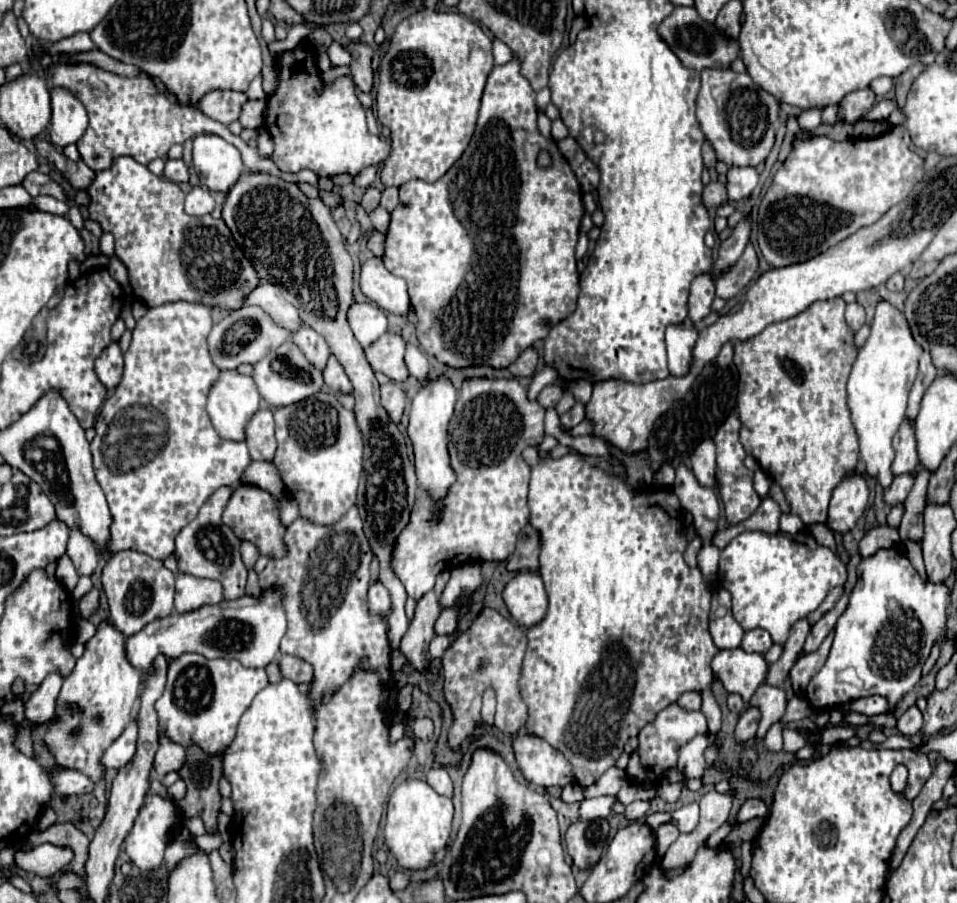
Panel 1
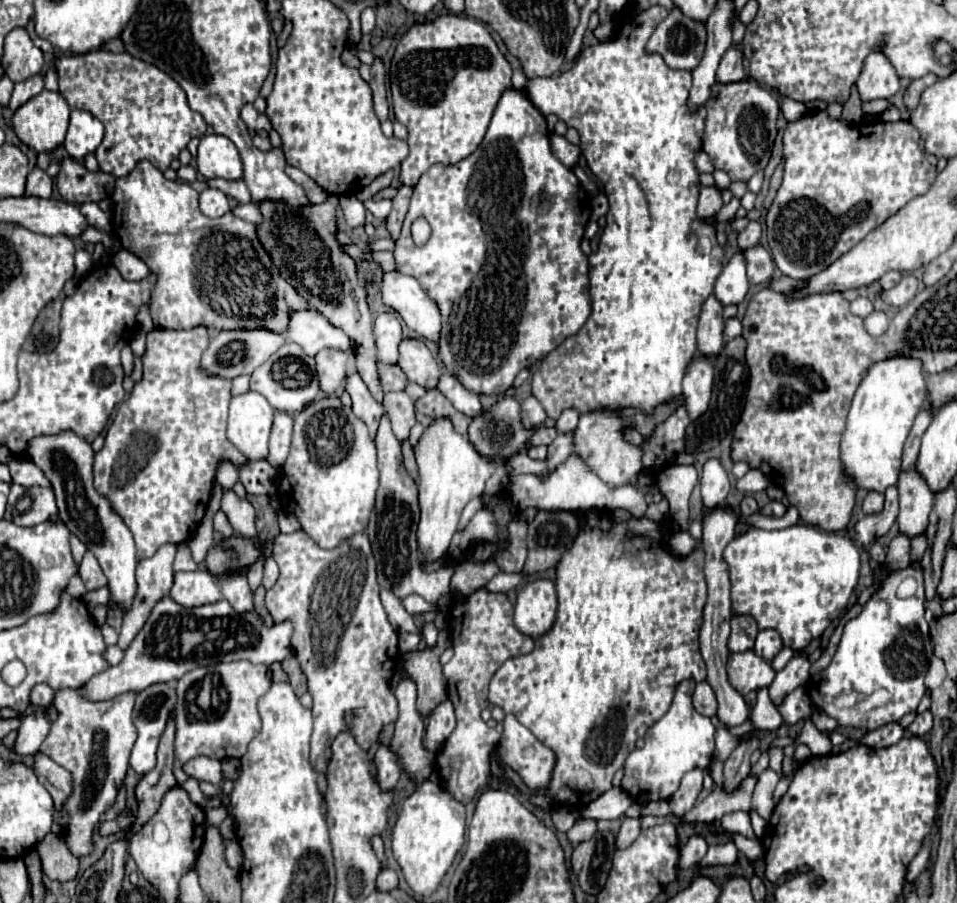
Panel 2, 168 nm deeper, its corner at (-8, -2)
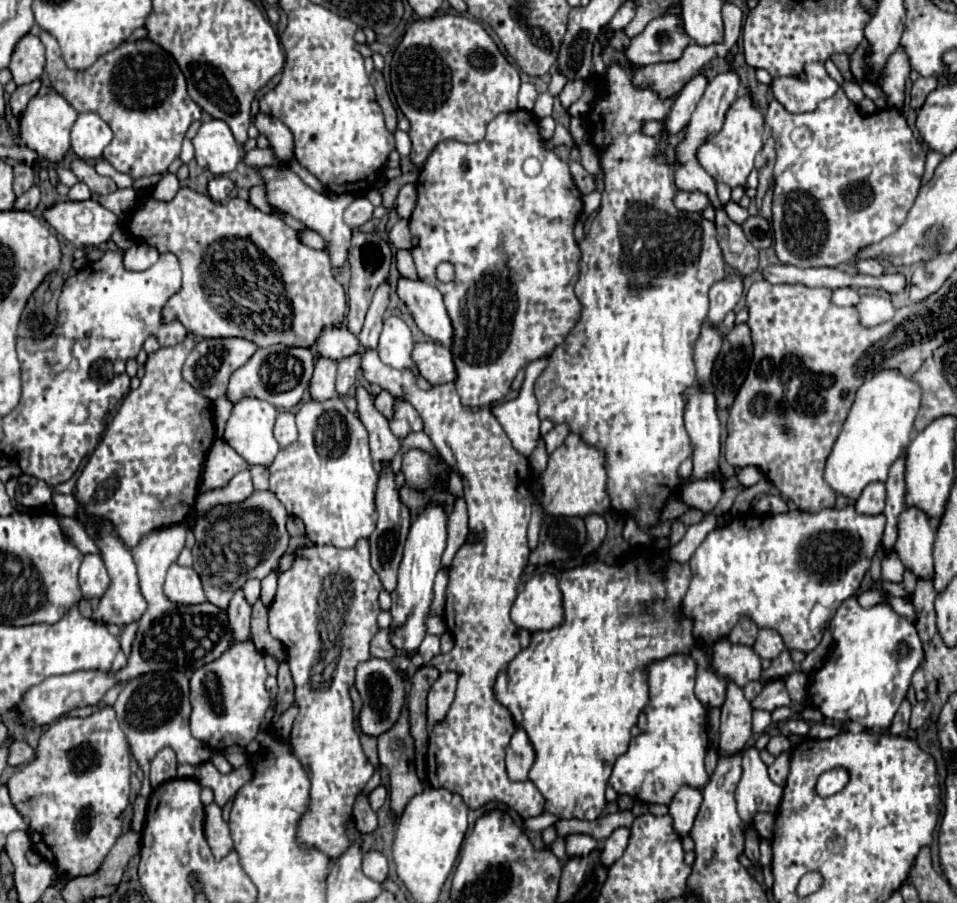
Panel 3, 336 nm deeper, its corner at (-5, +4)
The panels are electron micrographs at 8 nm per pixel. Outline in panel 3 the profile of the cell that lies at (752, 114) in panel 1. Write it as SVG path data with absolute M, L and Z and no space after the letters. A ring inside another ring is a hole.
M742 96L728 110L722 130L710 142L700 146L698 160L716 182L724 182L730 188L744 186L748 174L754 170L754 158L762 148L762 132L764 132L764 114L760 106L754 104L748 96Z

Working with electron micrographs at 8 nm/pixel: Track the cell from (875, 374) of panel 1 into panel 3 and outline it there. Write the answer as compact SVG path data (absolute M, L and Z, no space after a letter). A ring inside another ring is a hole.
M882 370L878 376L858 388L854 406L824 468L824 480L836 494L858 500L864 486L870 482L886 482L890 466L906 452L912 440L912 424L918 406L918 384L896 370Z

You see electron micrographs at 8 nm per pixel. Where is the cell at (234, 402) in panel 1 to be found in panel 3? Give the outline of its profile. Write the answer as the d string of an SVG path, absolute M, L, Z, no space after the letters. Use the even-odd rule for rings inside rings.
M244 398L240 400L238 404L234 404L232 408L232 416L226 424L226 430L224 430L224 440L250 464L272 464L272 460L276 458L280 446L272 434L274 430L274 422L276 422L276 416L278 416L278 410L264 402L264 400L256 400L256 398Z

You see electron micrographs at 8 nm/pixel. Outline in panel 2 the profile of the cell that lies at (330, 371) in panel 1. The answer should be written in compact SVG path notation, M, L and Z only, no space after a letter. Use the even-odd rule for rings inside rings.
M349 372L347 374L345 392L349 392L349 396L353 400L353 414L367 424L369 434L375 438L379 420L383 416L383 406L373 400L373 396L369 394L365 382L361 380L361 376L357 372Z

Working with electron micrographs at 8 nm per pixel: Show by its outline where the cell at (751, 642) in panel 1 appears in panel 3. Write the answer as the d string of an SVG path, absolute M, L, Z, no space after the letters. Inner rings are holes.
M762 628L758 632L758 638L756 638L756 644L754 644L754 652L760 656L760 658L776 658L780 652L784 650L784 642L780 638L780 634L776 630L768 630L768 628Z

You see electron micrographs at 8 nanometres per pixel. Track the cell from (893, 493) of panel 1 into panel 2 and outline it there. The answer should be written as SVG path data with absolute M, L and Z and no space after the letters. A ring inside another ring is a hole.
M897 486L887 488L885 492L885 508L877 516L865 516L857 522L855 532L857 540L837 536L837 534L825 534L815 526L797 524L793 528L785 530L761 530L761 528L749 528L743 536L737 536L731 540L723 552L723 558L729 564L731 572L731 608L735 614L749 614L757 620L759 630L773 628L781 634L783 644L791 648L793 652L803 650L809 646L809 642L815 636L821 636L823 630L829 626L829 622L847 606L849 596L853 594L857 580L859 580L859 550L863 544L867 544L871 538L877 538L881 534L887 534L891 524L895 522L899 512L899 492Z

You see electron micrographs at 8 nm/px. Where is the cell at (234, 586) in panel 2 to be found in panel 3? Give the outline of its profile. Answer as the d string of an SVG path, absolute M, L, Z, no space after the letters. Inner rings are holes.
M236 592L228 606L228 622L232 628L232 644L250 640L250 604L242 592Z

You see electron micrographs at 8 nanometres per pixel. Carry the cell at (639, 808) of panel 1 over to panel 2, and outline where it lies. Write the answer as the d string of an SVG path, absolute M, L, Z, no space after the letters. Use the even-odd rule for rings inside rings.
M625 818L619 834L617 834L617 848L627 848L641 830L641 818Z

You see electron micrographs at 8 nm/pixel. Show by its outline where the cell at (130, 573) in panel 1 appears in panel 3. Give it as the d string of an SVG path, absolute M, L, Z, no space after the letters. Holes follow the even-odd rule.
M132 622L132 624L128 624L124 630L122 630L122 634L120 634L120 644L122 644L122 652L126 654L126 656L130 656L130 650L132 650L132 642L134 642L134 636L136 636L136 622Z

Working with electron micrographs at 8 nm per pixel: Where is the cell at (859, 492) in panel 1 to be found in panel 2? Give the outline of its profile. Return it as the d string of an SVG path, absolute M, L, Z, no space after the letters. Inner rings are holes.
M869 492L863 500L863 512L865 514L877 514L883 510L883 494L879 492Z

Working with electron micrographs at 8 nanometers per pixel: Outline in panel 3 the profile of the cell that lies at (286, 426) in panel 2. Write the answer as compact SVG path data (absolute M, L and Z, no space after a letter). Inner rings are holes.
M280 412L276 426L274 426L274 436L280 442L282 448L290 446L292 442L298 440L298 430L296 430L296 420L292 412Z

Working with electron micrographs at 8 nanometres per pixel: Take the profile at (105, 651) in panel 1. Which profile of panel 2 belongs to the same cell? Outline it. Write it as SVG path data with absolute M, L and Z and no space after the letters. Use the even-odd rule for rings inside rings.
M75 688L55 692L53 708L57 710L57 720L53 722L51 732L41 744L39 752L73 774L75 786L65 806L71 816L71 822L65 830L65 840L75 856L91 852L91 836L99 824L99 816L113 804L115 794L125 778L127 760L137 738L131 718L135 698L137 692L127 692L111 700L91 702L89 698L83 698Z

